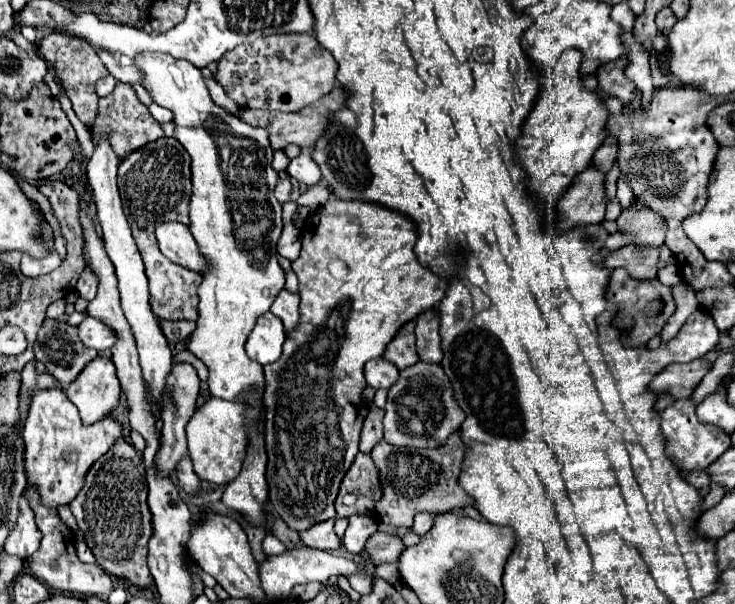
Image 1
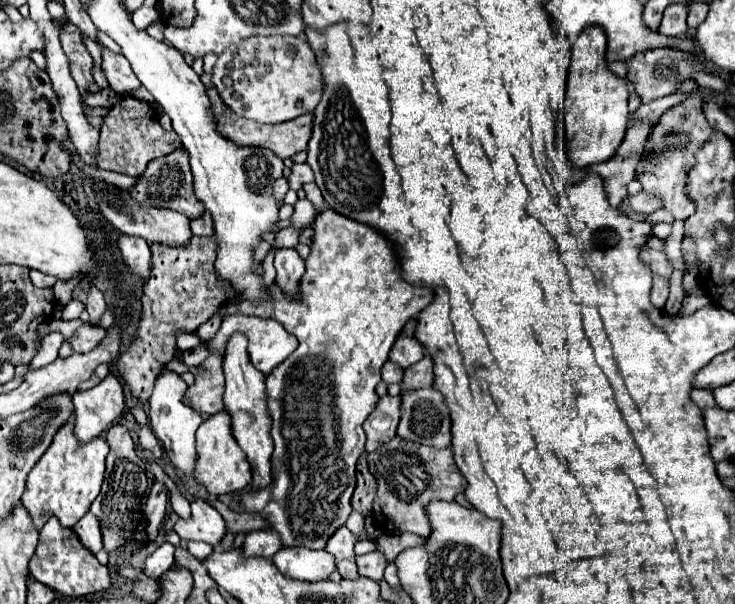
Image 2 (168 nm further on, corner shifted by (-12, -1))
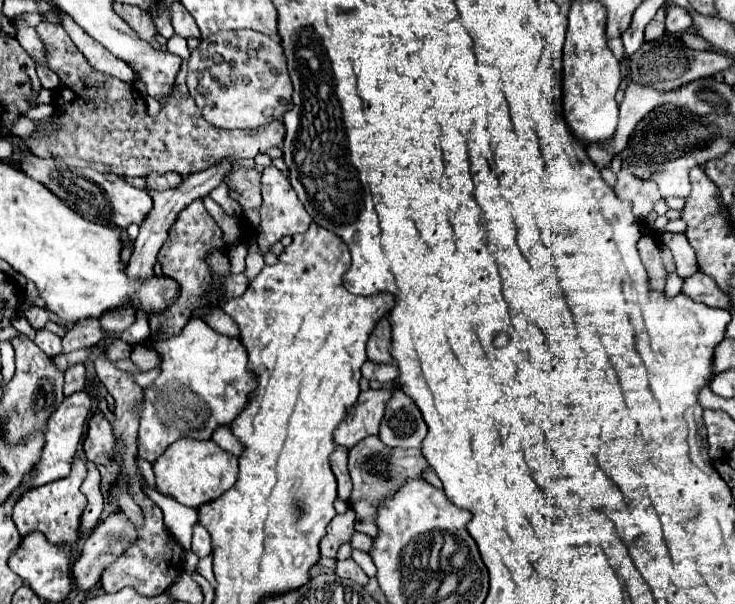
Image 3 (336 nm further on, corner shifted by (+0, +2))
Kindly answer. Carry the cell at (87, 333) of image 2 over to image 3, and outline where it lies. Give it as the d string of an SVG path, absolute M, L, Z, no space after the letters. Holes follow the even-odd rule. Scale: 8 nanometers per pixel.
M40 329L36 331L36 337L34 337L34 343L48 355L48 357L54 357L56 353L60 353L62 349L62 343L60 343L60 337L46 331L46 329Z

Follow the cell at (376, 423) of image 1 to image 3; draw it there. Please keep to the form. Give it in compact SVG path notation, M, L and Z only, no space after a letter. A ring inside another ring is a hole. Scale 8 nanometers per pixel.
M386 387L384 389L368 389L362 391L358 401L352 405L340 427L334 431L334 439L342 447L354 447L368 435L378 435L378 425L382 421L386 401L390 399Z

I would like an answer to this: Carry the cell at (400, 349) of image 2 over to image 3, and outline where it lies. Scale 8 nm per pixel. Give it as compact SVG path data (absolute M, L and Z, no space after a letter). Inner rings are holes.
M382 317L370 339L368 339L368 359L374 363L394 363L390 355L390 323L388 317Z

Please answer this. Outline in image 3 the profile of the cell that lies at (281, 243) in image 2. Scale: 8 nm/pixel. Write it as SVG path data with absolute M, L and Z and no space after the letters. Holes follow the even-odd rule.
M248 253L248 257L246 257L246 271L244 271L244 275L248 277L248 281L252 281L252 279L262 271L262 267L264 267L262 255L258 255L258 253Z

